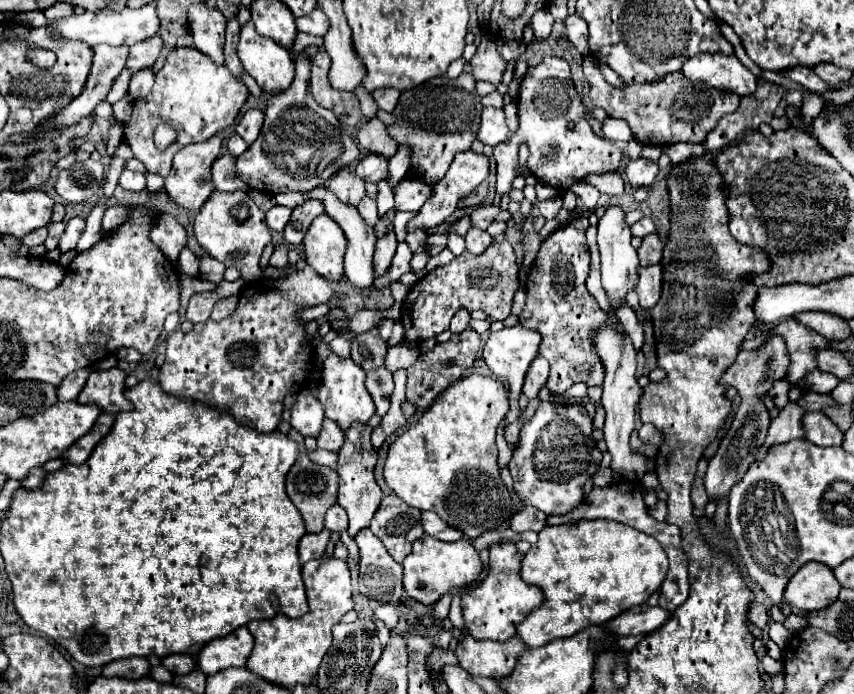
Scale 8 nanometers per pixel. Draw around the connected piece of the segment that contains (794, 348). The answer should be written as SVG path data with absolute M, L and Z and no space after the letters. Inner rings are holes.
M782 320L772 328L772 336L782 332L786 338L791 361L784 378L792 384L792 380L798 380L799 376L804 376L807 372L816 369L814 352L830 348L830 340L826 340L824 336L818 336L818 332L798 324L796 320Z

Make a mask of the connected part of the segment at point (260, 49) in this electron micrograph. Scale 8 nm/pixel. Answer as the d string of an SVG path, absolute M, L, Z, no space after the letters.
M252 22L240 30L238 58L244 70L254 76L258 86L266 92L284 92L294 80L294 62L290 52L272 38L260 36Z

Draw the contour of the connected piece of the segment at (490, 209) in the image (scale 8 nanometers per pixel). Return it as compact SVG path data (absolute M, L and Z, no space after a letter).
M478 206L478 208L470 214L472 226L486 230L486 228L494 222L494 218L498 216L498 212L500 212L500 206Z

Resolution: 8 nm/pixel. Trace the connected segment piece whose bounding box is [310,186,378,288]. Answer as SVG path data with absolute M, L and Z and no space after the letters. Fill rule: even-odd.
M320 186L320 188L314 188L310 190L310 198L312 200L322 200L324 208L326 208L326 214L338 222L338 226L344 230L346 238L348 238L348 250L346 250L346 256L344 256L344 262L346 262L346 278L354 284L354 286L360 286L360 288L370 288L372 282L374 282L374 272L372 272L372 254L374 254L374 246L376 246L376 234L374 234L374 226L366 224L362 220L362 216L358 214L358 208L352 206L352 204L346 204L342 200L338 200L328 188Z

